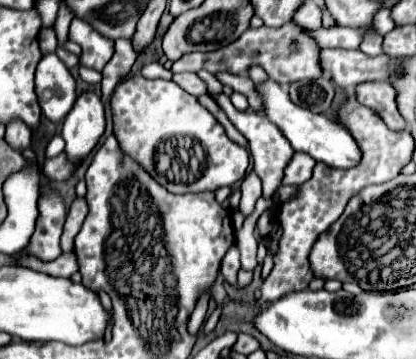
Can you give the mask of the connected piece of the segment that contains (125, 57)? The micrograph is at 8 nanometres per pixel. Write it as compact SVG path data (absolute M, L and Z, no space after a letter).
M117 40L115 42L115 54L107 62L107 66L103 68L103 82L101 82L103 84L103 88L101 88L103 96L101 96L101 100L105 104L109 102L109 96L111 96L113 88L121 80L121 74L127 74L135 60L137 60L137 54L135 54L131 42L129 40Z

